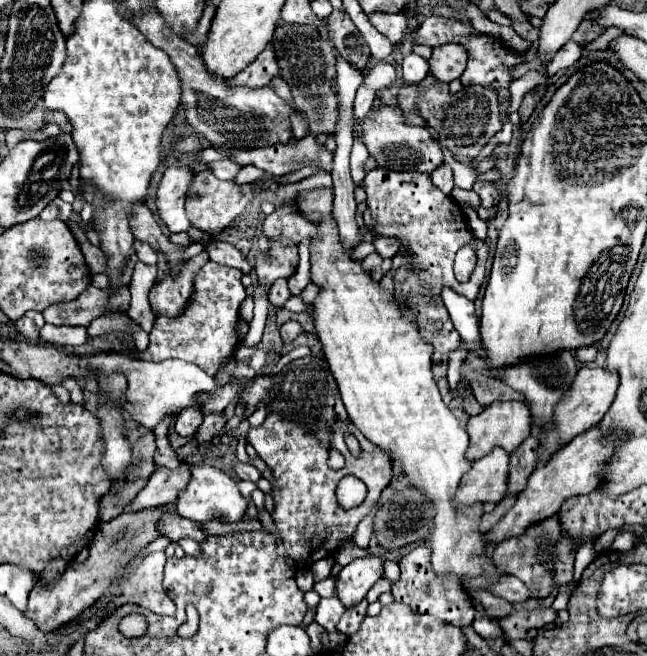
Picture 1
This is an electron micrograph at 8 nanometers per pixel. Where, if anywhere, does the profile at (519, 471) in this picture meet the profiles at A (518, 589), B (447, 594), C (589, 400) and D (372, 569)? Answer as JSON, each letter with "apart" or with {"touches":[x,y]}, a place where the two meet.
{"A":"apart","B":"apart","C":{"touches":[537,451]},"D":"apart"}

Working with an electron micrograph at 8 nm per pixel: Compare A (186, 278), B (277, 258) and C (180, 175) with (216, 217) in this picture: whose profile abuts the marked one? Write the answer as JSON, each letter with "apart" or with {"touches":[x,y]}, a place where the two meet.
{"A":"apart","B":"apart","C":{"touches":[184,202]}}

